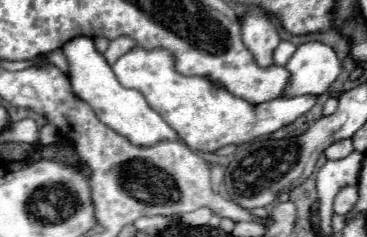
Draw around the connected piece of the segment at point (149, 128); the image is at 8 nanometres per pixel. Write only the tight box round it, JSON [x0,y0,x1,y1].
[62,36,178,146]

